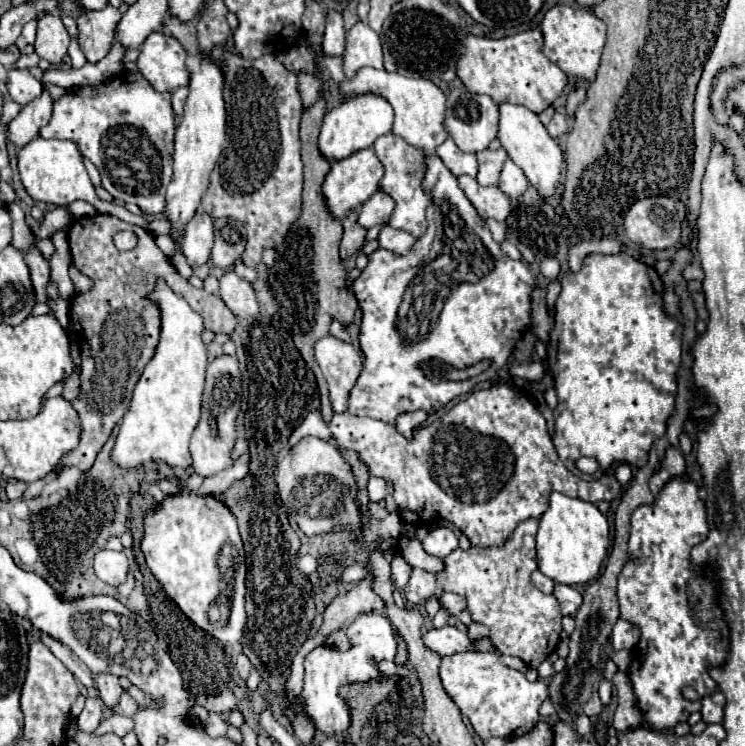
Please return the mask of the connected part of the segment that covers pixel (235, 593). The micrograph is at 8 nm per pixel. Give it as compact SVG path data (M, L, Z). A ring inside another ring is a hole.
M175 494L159 502L143 518L143 540L141 552L153 576L163 586L165 594L181 608L181 612L201 630L217 638L219 642L239 642L243 628L247 624L245 614L245 550L237 530L237 520L233 512L215 496L197 494Z

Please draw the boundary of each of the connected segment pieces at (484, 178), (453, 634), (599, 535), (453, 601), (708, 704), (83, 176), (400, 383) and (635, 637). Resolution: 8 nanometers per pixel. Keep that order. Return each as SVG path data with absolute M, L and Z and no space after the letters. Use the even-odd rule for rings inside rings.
M487 148L487 150L481 150L477 154L477 160L479 160L479 172L477 172L475 180L481 186L497 184L501 168L503 168L503 162L507 160L507 152L503 148L499 148L499 150L489 150Z
M445 624L443 628L429 628L423 634L423 642L427 648L437 652L439 656L449 656L449 654L457 654L463 650L473 650L469 636L449 624Z
M551 492L537 530L537 564L547 578L569 586L589 582L599 574L601 562L607 556L607 546L609 524L595 504Z
M445 592L445 594L441 596L441 606L447 608L451 616L455 616L455 614L459 614L459 612L465 608L465 602L463 602L463 598L459 598L457 594L447 594L447 592Z
M715 692L715 694L707 696L707 698L703 698L703 708L701 708L703 722L707 722L707 724L721 722L723 720L723 708L725 708L723 692Z
M45 138L31 140L23 148L19 148L17 168L19 168L21 182L23 182L25 190L29 192L29 196L33 200L41 200L45 204L55 204L55 206L69 206L75 200L85 200L85 202L91 202L102 214L107 213L116 216L127 223L142 228L147 226L147 222L142 216L129 212L123 206L97 198L93 184L89 180L89 174L83 166L81 152L75 146L75 142L71 142L71 140L55 140L55 138L51 138L51 140L45 140Z
M425 154L425 158L427 178L423 180L423 188L433 198L437 218L437 238L433 240L431 250L425 248L425 238L417 240L405 256L395 256L393 252L379 248L369 254L369 264L351 284L351 294L357 298L363 314L359 344L365 356L363 372L349 396L349 414L355 416L393 422L401 412L441 410L455 396L471 392L475 384L493 380L497 370L509 362L515 344L525 334L525 328L531 326L531 292L535 288L535 278L529 272L529 264L509 258L499 248L483 218L475 212L471 202L467 202L457 178L445 168L441 158L435 154ZM441 254L445 254L447 260L455 260L455 270L449 276L429 276L429 262ZM481 360L489 360L491 366L475 378L449 380L445 376L443 366L463 370Z
M617 620L611 634L613 650L623 650L623 648L629 650L635 646L635 642L639 642L639 628L631 626L631 622L627 620Z

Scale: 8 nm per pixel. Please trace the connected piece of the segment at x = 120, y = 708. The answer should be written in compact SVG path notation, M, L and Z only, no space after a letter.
M123 692L121 698L119 698L119 702L113 706L113 712L121 714L121 716L133 716L137 708L139 708L139 704L127 692Z

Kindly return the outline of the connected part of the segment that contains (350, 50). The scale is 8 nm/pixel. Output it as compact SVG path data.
M357 22L347 32L343 64L345 64L345 76L349 76L349 78L351 78L351 74L355 74L355 70L359 70L363 66L383 68L381 40L379 40L377 32L373 32L365 22Z

